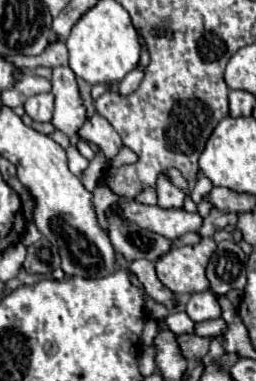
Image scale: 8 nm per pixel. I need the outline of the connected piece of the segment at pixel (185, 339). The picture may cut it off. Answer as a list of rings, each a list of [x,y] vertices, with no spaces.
[[[180,334],[178,344],[180,344],[182,354],[186,354],[186,360],[196,362],[206,356],[208,346],[210,346],[210,338],[200,338],[194,334]]]

